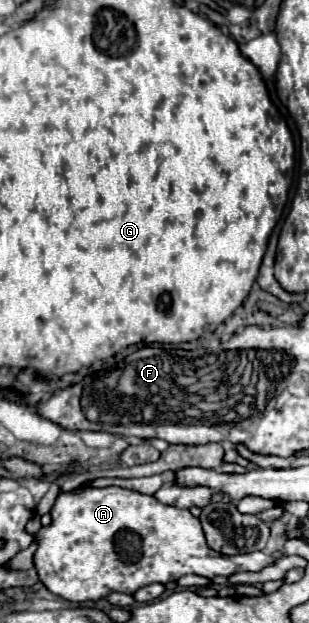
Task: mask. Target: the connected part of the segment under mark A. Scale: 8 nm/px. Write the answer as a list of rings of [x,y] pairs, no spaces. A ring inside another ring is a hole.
[[[86,487],[82,491],[60,493],[54,501],[54,507],[50,509],[50,517],[52,523],[48,527],[42,527],[34,535],[34,539],[38,541],[34,553],[34,569],[38,573],[38,579],[52,593],[78,603],[96,601],[108,597],[114,591],[134,593],[150,583],[166,585],[170,581],[178,581],[182,575],[188,573],[212,579],[216,575],[232,575],[238,571],[260,571],[274,561],[274,557],[264,551],[252,551],[242,555],[222,555],[218,551],[212,551],[206,543],[198,517],[194,517],[188,509],[162,505],[150,495],[142,495],[122,487]]]

